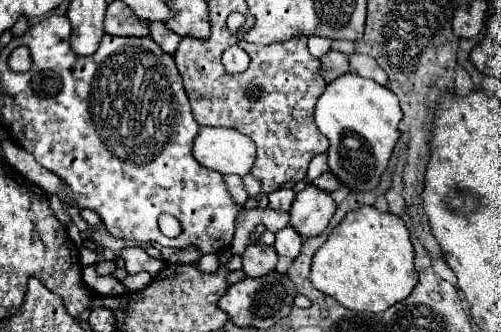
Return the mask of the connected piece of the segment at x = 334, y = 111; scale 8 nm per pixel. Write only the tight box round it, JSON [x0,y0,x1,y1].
[315,73,403,191]

